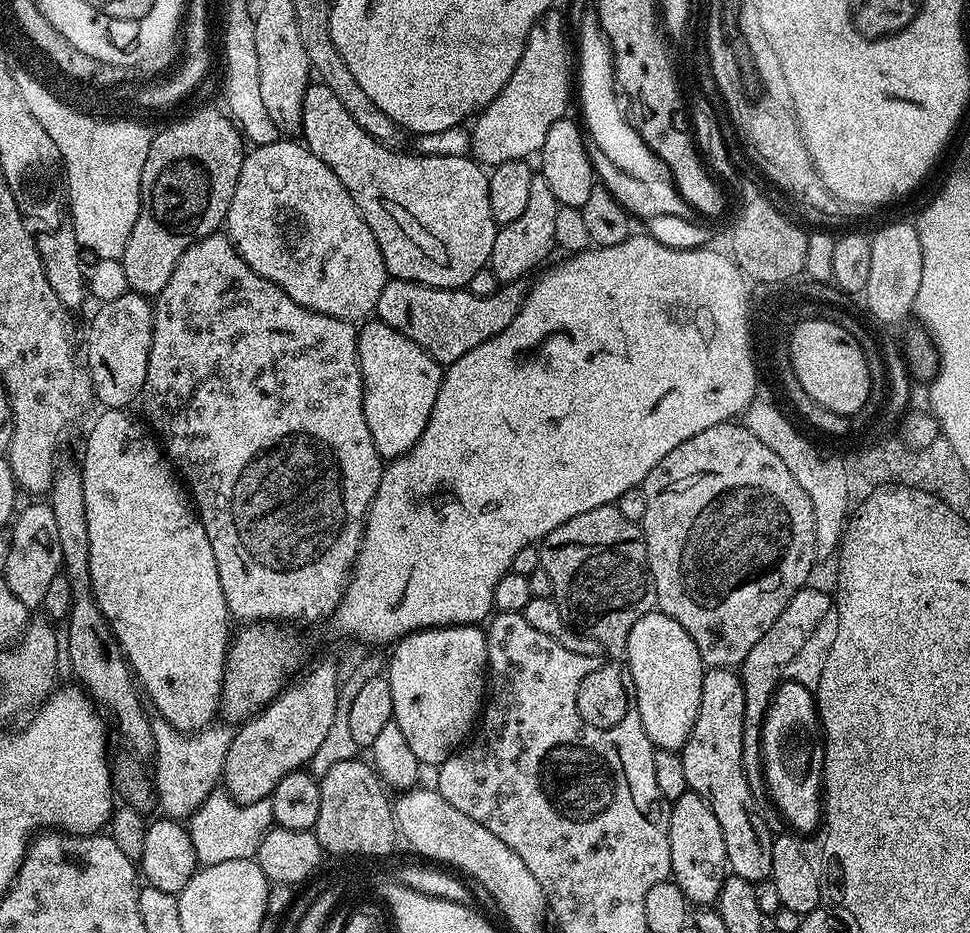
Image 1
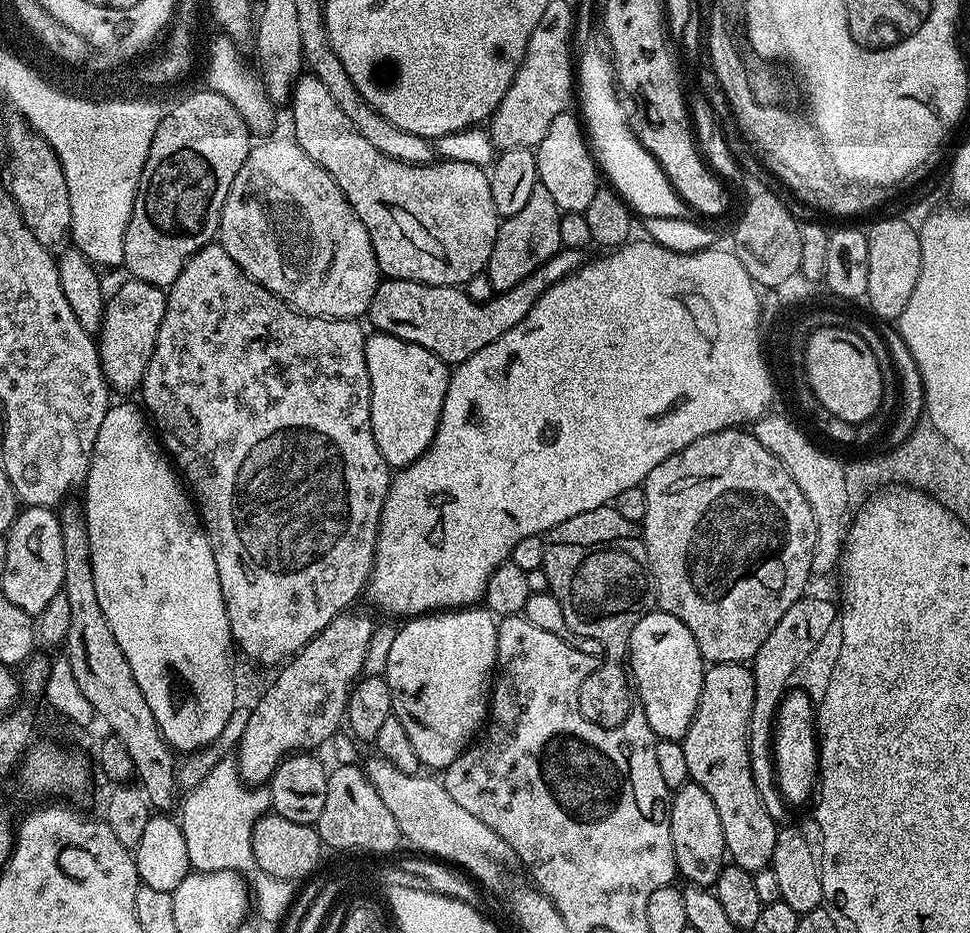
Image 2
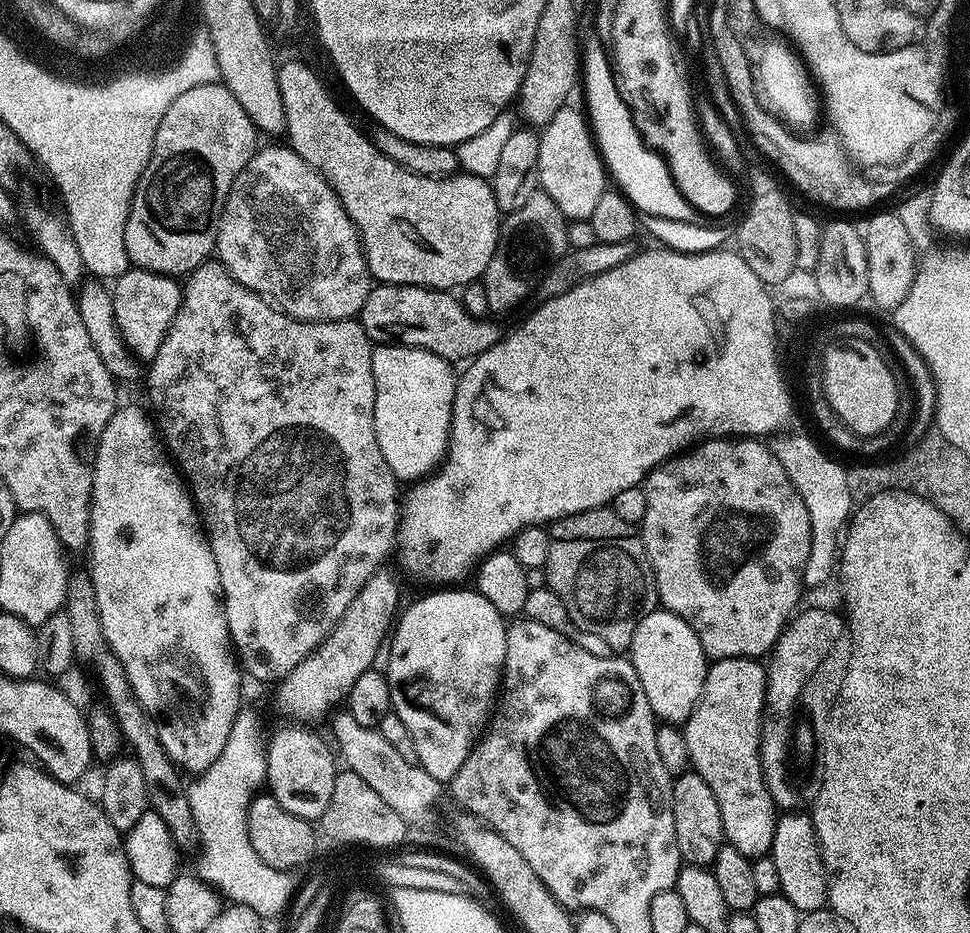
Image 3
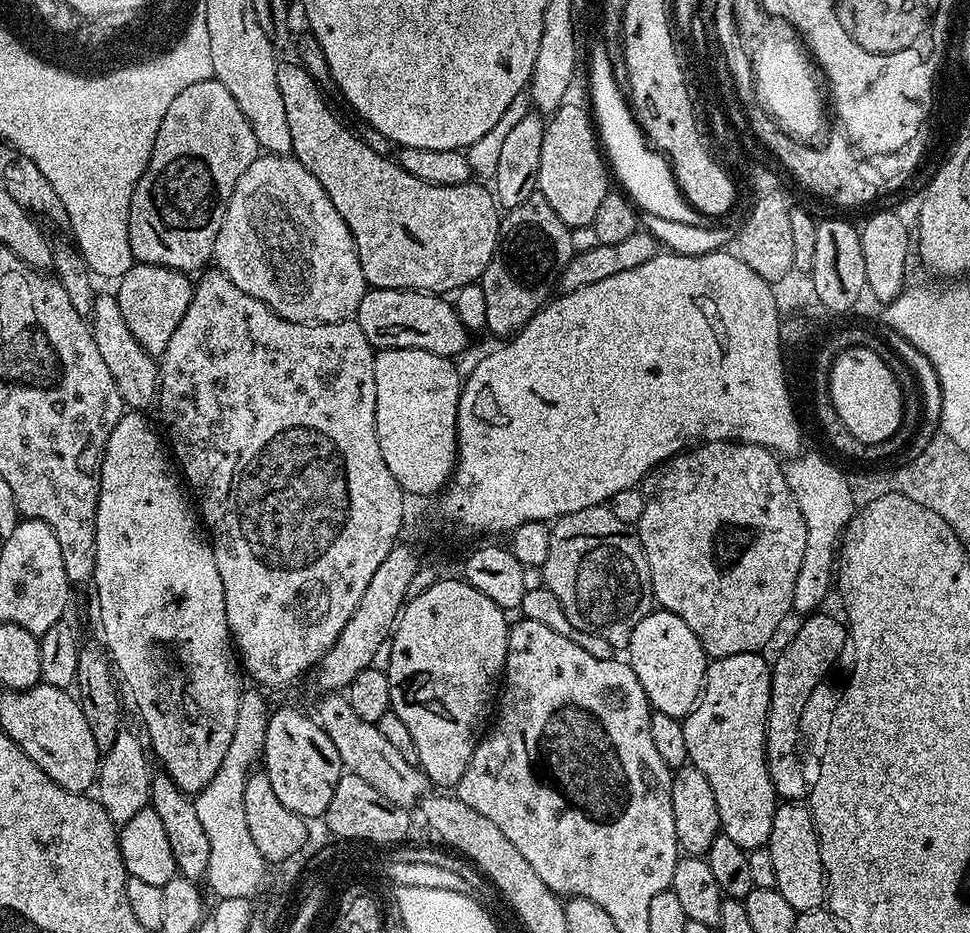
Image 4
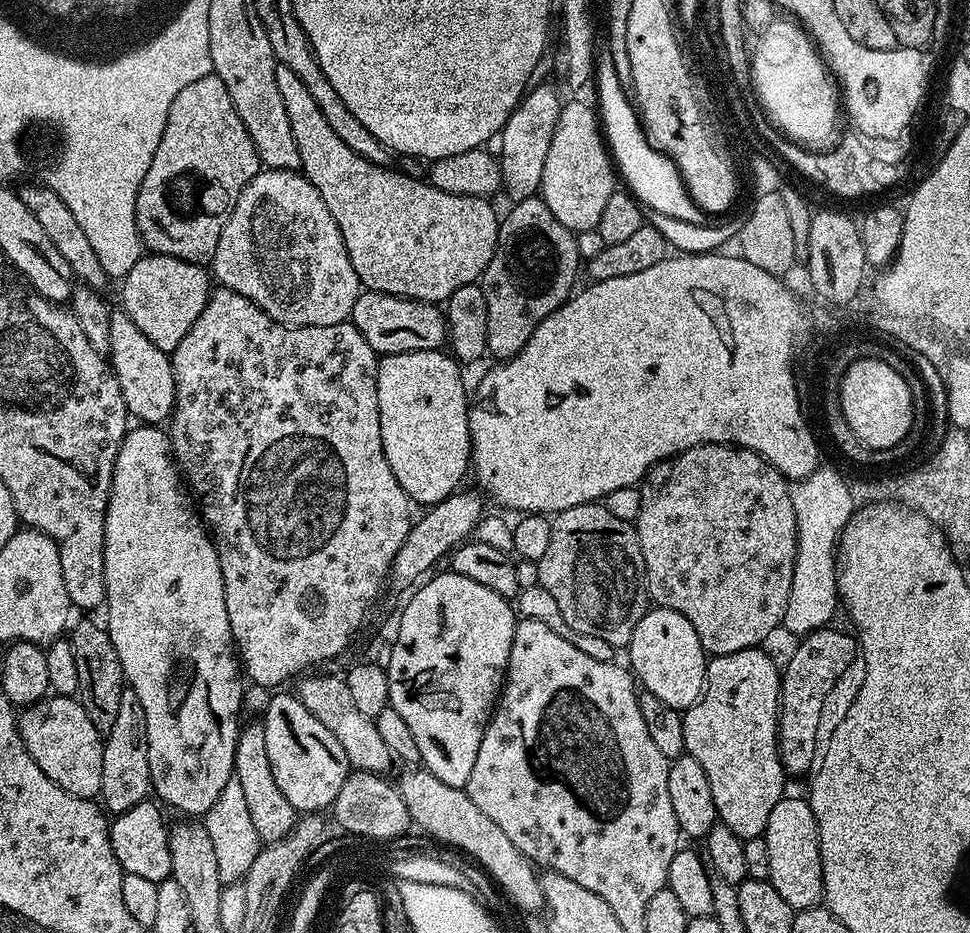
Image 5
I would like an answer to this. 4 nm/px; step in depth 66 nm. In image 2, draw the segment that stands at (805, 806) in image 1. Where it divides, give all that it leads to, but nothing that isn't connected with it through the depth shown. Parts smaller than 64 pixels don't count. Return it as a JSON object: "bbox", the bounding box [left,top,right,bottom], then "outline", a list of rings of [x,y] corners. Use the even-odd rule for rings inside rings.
{"bbox":[772,689,819,804],"outline":[[[789,689],[776,712],[772,750],[775,754],[774,781],[777,792],[785,803],[802,804],[811,799],[819,777],[819,741],[816,727],[816,706],[802,690]],[[812,792],[812,793],[811,793]]]}

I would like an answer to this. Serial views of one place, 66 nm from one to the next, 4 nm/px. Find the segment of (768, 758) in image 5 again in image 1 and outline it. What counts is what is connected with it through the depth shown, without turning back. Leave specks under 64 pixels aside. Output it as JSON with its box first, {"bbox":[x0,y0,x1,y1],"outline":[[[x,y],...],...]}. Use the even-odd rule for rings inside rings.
{"bbox":[680,668,772,882],"outline":[[[708,668],[702,678],[702,698],[698,718],[690,730],[680,757],[686,769],[688,791],[698,794],[714,810],[718,826],[722,826],[722,842],[726,842],[726,858],[731,875],[753,882],[764,882],[772,874],[771,832],[752,817],[752,788],[742,766],[742,726],[746,694],[742,690],[739,671],[731,668]]]}

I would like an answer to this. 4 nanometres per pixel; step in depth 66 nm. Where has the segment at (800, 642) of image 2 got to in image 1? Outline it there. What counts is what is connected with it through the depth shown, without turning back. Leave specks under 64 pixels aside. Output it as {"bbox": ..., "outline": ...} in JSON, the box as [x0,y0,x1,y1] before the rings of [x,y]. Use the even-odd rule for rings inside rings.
{"bbox":[738,586,832,782],"outline":[[[805,586],[799,588],[790,598],[786,610],[778,614],[774,626],[754,642],[750,654],[738,665],[742,690],[746,694],[746,708],[744,725],[742,726],[742,766],[746,770],[749,782],[760,782],[764,779],[764,769],[761,767],[760,735],[763,732],[763,722],[766,718],[768,707],[771,704],[775,690],[785,679],[784,671],[788,663],[803,650],[808,644],[808,639],[816,632],[816,627],[825,619],[829,619],[832,611],[832,600],[822,590]]]}

